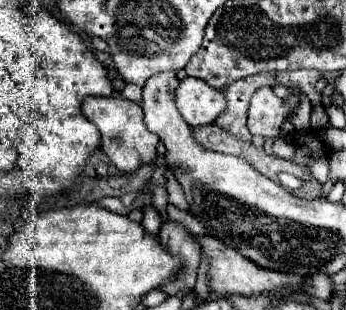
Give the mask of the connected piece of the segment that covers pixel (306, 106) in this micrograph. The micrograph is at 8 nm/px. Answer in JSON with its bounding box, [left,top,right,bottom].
[289,95,311,129]

